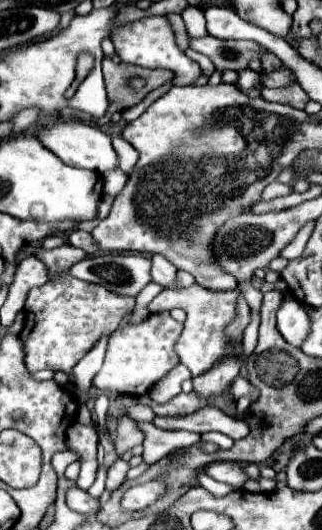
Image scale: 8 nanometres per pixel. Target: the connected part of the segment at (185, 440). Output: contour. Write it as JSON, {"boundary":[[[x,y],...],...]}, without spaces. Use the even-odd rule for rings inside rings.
{"boundary":[[[137,422],[138,427],[145,433],[143,441],[143,463],[153,465],[171,451],[179,447],[191,447],[201,441],[201,435],[197,433],[187,433],[187,431],[161,431],[153,423]]]}

